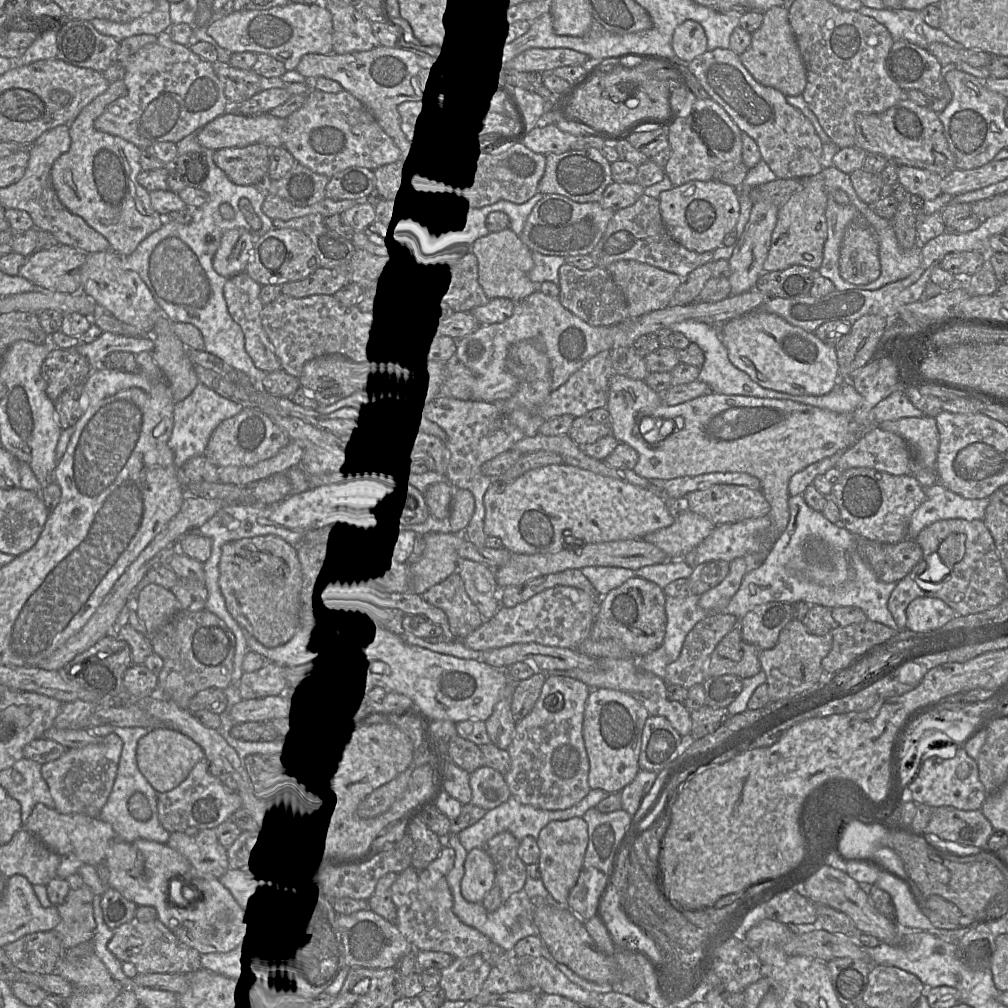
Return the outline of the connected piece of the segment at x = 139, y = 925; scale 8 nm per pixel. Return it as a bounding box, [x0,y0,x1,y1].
[108,918,202,974]

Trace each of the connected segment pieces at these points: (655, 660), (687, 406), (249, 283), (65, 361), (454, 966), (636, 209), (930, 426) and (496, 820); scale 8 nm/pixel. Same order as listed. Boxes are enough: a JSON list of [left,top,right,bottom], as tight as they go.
[[635,595,714,679],[606,374,856,536],[223,271,282,373],[41,348,95,402],[439,954,491,1000],[590,194,713,279],[880,417,940,487],[457,789,609,852]]

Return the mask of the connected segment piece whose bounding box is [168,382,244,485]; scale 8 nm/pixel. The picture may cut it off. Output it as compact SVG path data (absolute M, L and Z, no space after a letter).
M201 382L196 385L194 390L186 398L175 403L173 412L174 424L168 445L174 453L174 463L177 468L178 477L180 480L182 480L182 485L184 480L183 465L191 458L203 455L211 434L217 428L217 426L224 420L239 414L243 408L244 406L242 404L219 395Z

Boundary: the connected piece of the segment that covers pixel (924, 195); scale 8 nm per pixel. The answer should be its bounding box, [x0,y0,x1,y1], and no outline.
[898,166,942,203]

